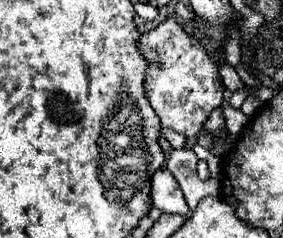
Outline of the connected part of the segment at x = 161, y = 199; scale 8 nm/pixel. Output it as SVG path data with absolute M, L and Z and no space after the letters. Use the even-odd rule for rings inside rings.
M159 168L159 172L151 176L151 200L153 200L153 206L159 208L161 212L179 212L179 214L191 216L191 210L187 208L183 192L175 176L167 168Z

